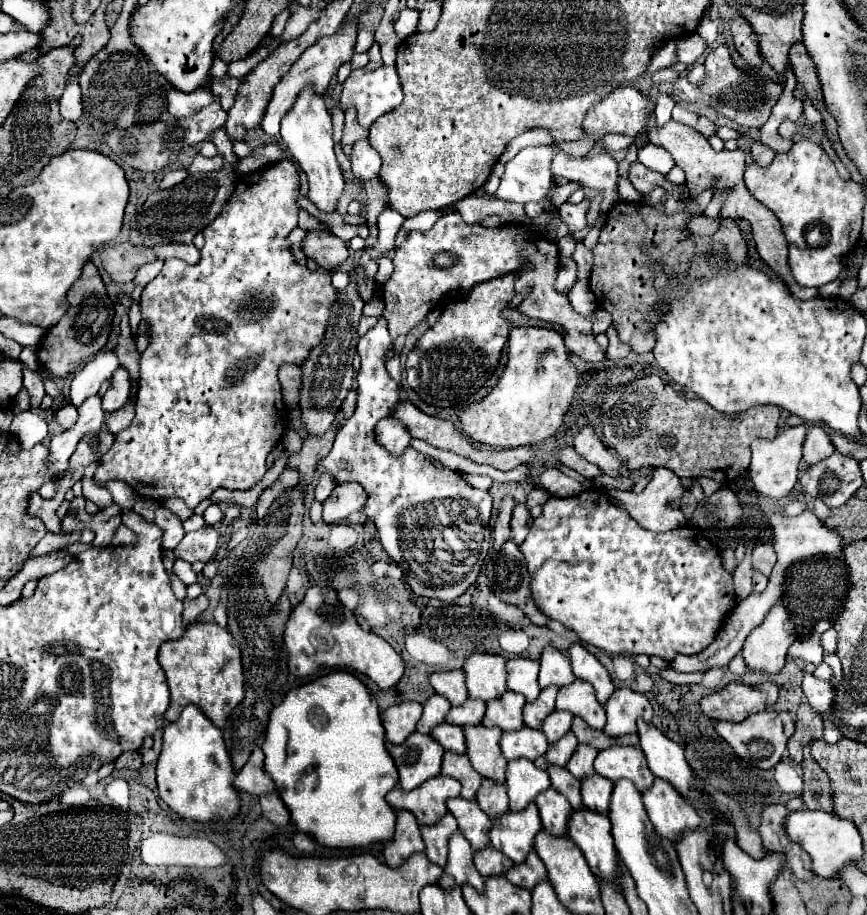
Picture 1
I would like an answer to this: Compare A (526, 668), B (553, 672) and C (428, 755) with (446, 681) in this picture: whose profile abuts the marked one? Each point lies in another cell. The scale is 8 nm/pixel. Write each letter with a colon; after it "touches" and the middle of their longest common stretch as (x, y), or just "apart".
A: apart
B: apart
C: apart

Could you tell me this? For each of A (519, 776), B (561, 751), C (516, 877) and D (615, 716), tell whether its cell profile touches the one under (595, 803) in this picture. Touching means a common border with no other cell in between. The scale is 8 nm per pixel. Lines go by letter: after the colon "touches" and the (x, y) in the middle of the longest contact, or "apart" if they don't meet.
A: apart
B: apart
C: apart
D: apart

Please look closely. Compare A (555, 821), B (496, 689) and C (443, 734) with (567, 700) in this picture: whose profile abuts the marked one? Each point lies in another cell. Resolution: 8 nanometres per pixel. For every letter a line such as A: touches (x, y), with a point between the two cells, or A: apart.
A: apart
B: apart
C: apart

